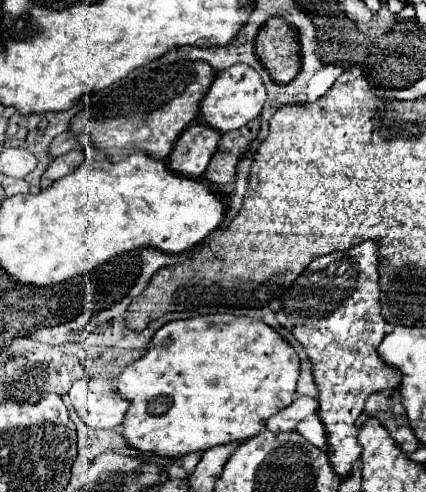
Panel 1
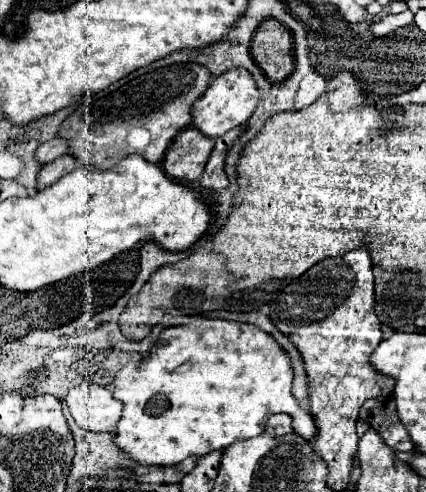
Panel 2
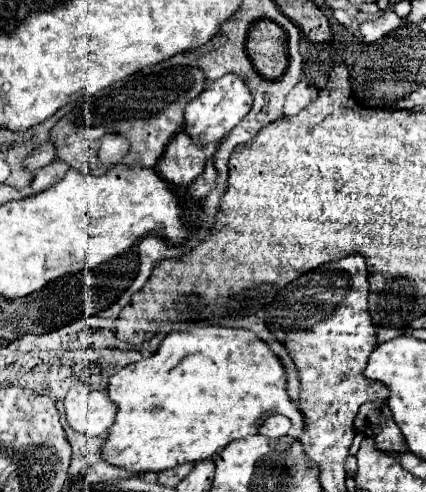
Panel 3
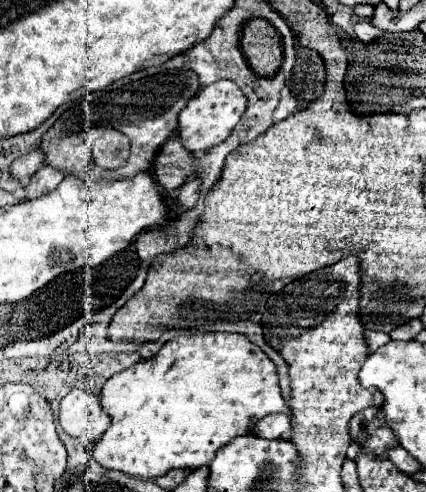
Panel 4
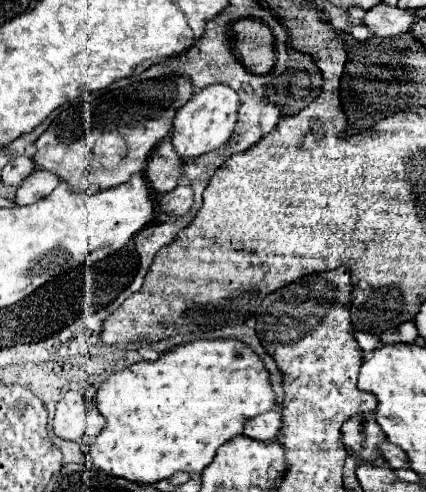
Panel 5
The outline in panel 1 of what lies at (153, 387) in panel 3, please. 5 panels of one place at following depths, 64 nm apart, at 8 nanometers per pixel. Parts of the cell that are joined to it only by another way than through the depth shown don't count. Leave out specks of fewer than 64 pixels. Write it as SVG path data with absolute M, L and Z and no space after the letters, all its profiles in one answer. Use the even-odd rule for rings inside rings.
M206 314L168 322L154 334L146 356L128 364L116 380L116 392L130 402L120 434L130 448L160 458L180 458L190 452L206 452L214 446L254 438L266 428L270 416L292 404L298 372L300 360L292 346L256 318ZM308 416L298 424L298 434L302 434L306 440L310 440L316 448L326 450L326 434L324 434L324 424L316 416Z

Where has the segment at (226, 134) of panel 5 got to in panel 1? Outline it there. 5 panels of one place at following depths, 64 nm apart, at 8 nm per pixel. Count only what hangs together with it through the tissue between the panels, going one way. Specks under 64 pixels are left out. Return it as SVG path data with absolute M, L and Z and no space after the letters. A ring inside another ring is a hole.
M234 64L224 72L218 72L208 94L204 96L204 102L200 102L200 118L204 124L208 124L210 128L216 128L218 132L230 132L236 128L246 126L250 120L254 120L262 106L266 102L266 88L260 80L260 76L256 74L254 68L246 66L246 64Z

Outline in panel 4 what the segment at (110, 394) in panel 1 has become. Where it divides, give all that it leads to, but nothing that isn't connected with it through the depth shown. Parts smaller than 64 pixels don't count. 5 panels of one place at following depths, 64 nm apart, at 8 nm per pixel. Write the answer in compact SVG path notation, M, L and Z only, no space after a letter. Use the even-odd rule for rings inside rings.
M70 390L58 410L58 426L80 440L98 440L110 424L110 416L104 414L100 398L82 390Z

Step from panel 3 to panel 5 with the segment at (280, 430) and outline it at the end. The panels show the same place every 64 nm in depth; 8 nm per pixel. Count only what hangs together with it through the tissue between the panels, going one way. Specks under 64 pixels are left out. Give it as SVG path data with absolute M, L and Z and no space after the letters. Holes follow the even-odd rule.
M270 410L270 412L264 412L264 414L254 416L252 420L248 420L248 424L244 424L242 434L252 438L252 440L274 440L280 426L282 426L280 414Z

